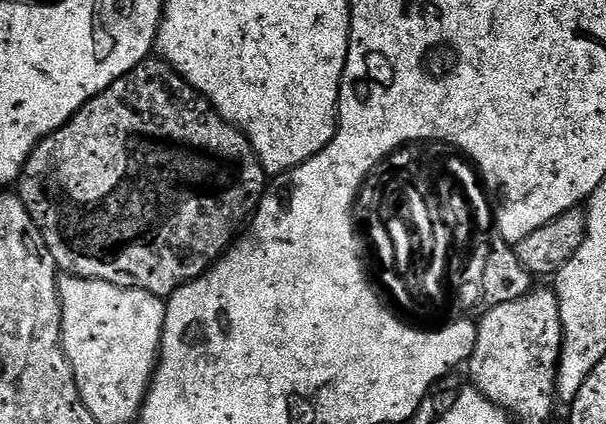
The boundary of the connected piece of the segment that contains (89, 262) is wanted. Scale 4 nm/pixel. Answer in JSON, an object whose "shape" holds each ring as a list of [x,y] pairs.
{"shape":[[[148,59],[132,73],[117,79],[105,91],[89,99],[86,105],[82,105],[71,116],[69,124],[53,131],[44,141],[39,142],[39,146],[29,155],[17,182],[17,196],[22,199],[33,223],[41,231],[55,260],[56,270],[72,277],[88,277],[113,283],[122,289],[149,291],[166,299],[188,281],[197,279],[207,272],[231,248],[240,236],[241,230],[255,216],[255,209],[261,203],[264,193],[268,192],[267,181],[269,174],[263,169],[259,156],[251,148],[247,136],[219,116],[219,112],[211,106],[210,101],[197,92],[172,65],[162,59]]]}

